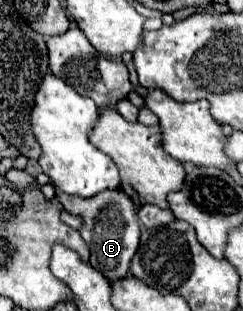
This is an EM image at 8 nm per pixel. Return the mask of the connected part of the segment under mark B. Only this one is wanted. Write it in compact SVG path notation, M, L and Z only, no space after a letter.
M107 190L97 194L95 198L79 198L79 196L69 196L57 192L61 204L69 214L81 216L83 218L83 228L79 234L87 242L91 250L91 266L97 268L109 282L129 278L129 264L133 260L133 254L137 252L139 246L139 222L135 218L135 206L131 198L123 190Z

